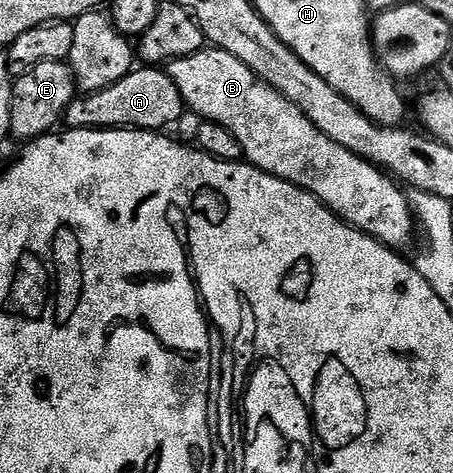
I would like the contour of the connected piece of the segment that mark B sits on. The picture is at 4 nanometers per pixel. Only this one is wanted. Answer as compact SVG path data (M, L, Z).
M207 46L202 52L172 60L166 65L165 71L169 78L173 78L184 105L190 111L195 112L202 120L225 126L225 130L229 130L229 134L233 134L233 138L241 142L246 163L313 194L334 216L356 228L358 232L379 240L387 248L403 250L410 242L411 235L414 232L416 235L417 221L411 213L408 193L392 177L357 154L345 150L345 146L337 146L337 142L325 138L325 134L321 134L321 130L317 130L317 126L313 126L313 122L309 122L309 118L305 118L305 114L301 114L301 110L293 106L293 102L289 102L277 90L273 90L273 86L257 78L257 74L253 74L253 70L245 66L245 62L237 62L233 54Z

